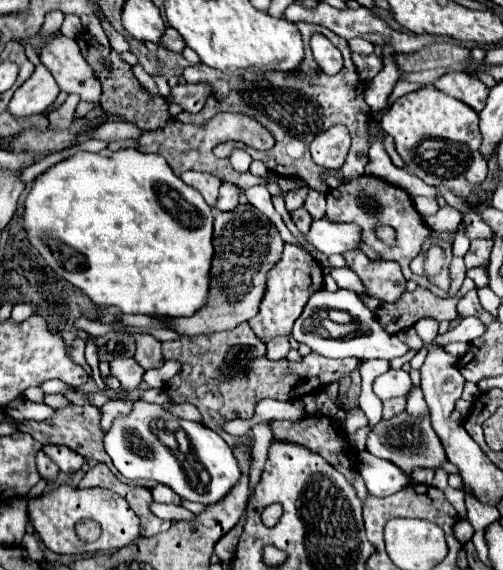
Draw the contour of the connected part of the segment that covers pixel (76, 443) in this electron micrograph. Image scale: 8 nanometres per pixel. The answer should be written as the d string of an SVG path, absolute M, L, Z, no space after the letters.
M85 404L85 406L67 406L63 410L57 410L55 416L47 418L47 420L23 420L19 424L19 430L21 432L27 432L31 434L37 442L41 442L43 446L47 444L57 444L57 446L67 446L71 448L73 452L81 454L83 458L95 458L99 462L105 462L113 474L122 482L126 483L126 478L123 477L117 469L111 464L111 458L109 454L105 452L105 446L103 446L103 428L101 428L101 408L99 406L93 406L93 404Z

